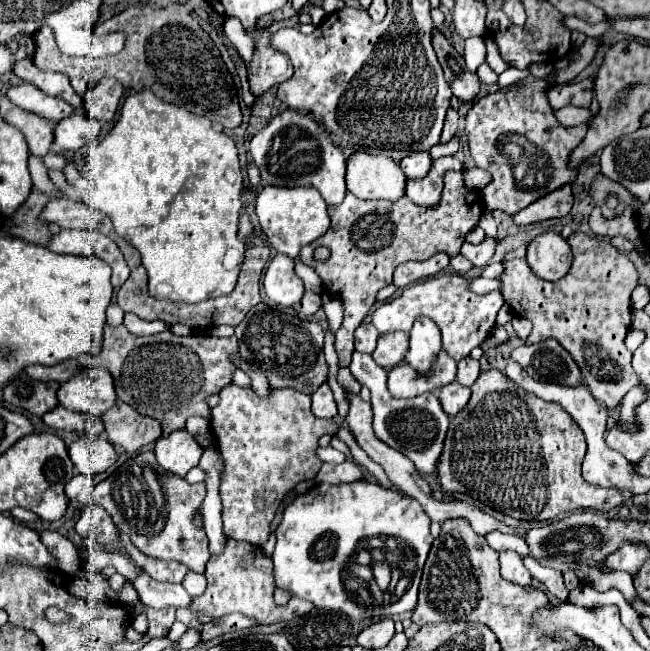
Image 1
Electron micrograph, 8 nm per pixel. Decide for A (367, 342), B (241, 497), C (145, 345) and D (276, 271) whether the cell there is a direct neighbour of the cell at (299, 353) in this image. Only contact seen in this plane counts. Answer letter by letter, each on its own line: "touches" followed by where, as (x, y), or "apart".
A: apart
B: touches (292, 387)
C: touches (236, 343)
D: touches (274, 303)

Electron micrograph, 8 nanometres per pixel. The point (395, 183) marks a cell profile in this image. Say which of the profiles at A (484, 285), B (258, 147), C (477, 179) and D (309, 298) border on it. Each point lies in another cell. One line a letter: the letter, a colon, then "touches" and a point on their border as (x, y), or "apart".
A: apart
B: touches (344, 176)
C: apart
D: apart

